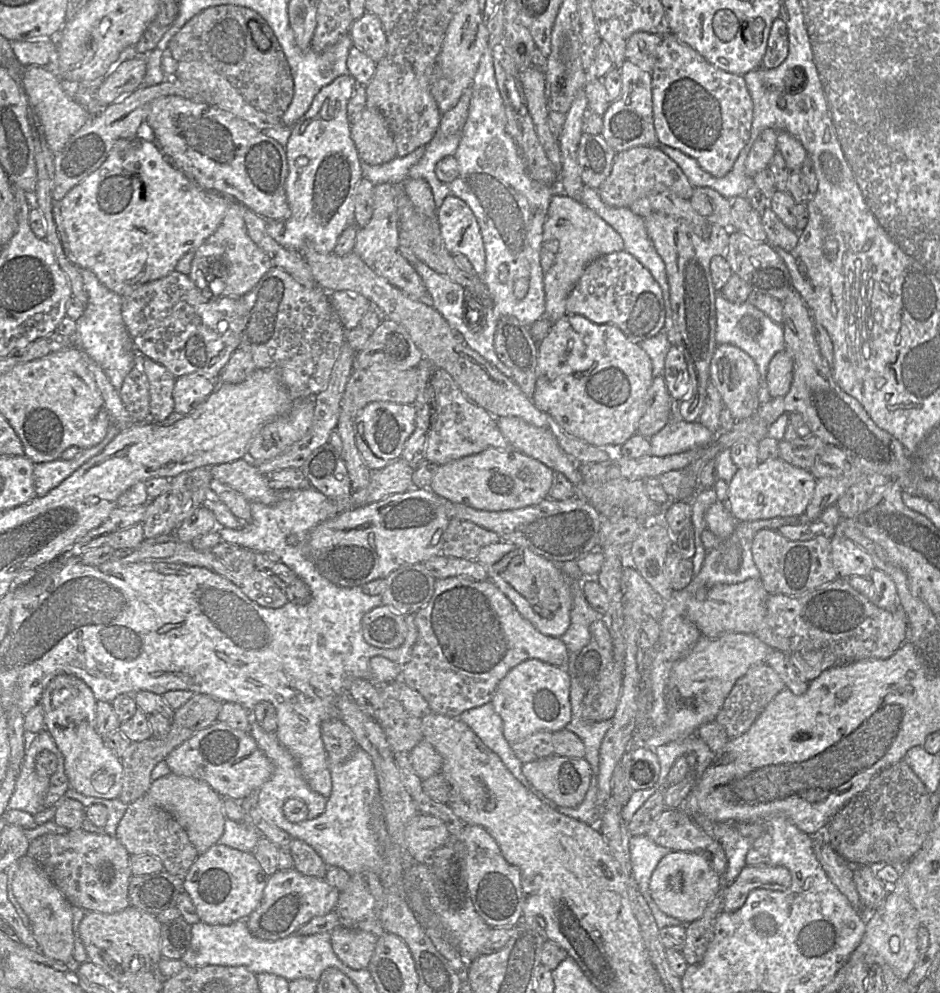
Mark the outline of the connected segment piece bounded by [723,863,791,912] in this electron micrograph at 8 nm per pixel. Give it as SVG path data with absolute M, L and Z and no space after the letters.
M769 863L745 866L731 884L723 889L723 912L734 912L740 909L748 894L757 888L772 891L783 891L791 885L791 873L783 866Z

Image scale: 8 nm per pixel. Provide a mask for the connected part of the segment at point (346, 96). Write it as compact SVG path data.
M350 74L337 77L316 94L307 112L291 127L291 136L285 146L288 162L285 192L291 214L285 220L268 221L266 231L277 243L302 255L306 252L334 252L340 234L346 227L355 224L354 193L363 173L362 162L351 137L347 104L357 86L357 81Z

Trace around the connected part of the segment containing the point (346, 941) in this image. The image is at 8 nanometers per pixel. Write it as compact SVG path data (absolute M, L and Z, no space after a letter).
M338 927L331 932L331 946L345 965L362 970L368 968L377 938L370 932Z

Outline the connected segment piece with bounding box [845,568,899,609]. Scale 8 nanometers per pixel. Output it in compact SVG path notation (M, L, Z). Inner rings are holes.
M873 568L864 576L852 575L845 579L853 589L875 606L882 609L899 608L895 583L883 571Z

